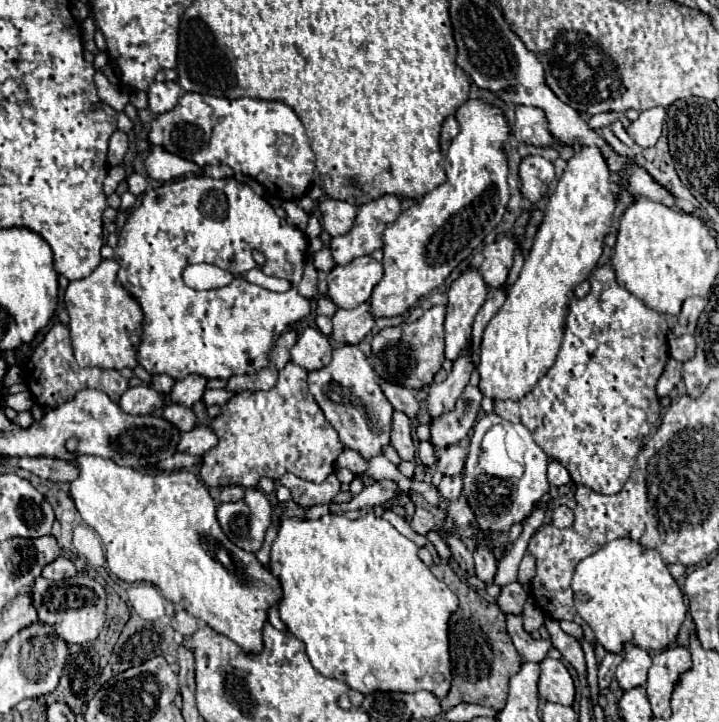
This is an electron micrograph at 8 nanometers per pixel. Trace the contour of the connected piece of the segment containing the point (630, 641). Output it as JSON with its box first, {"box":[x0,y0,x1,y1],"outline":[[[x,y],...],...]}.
{"box":[572,539,686,653],"outline":[[[616,539],[604,545],[598,553],[586,557],[578,563],[572,579],[574,605],[578,615],[592,627],[596,641],[610,653],[622,653],[624,645],[636,645],[644,651],[658,651],[676,641],[680,625],[686,617],[686,605],[680,587],[662,561],[660,553],[654,549],[644,549],[630,539]]]}

